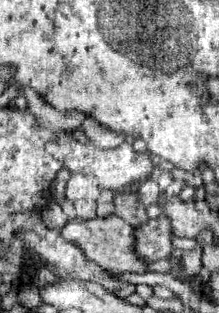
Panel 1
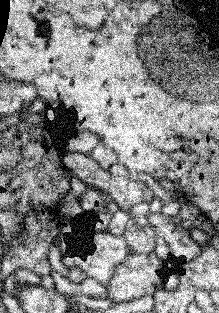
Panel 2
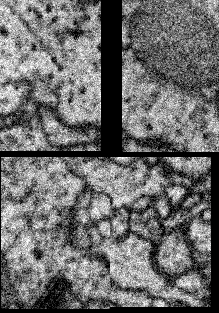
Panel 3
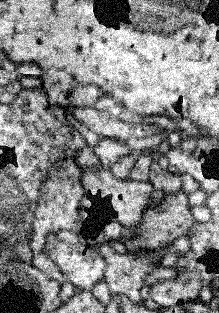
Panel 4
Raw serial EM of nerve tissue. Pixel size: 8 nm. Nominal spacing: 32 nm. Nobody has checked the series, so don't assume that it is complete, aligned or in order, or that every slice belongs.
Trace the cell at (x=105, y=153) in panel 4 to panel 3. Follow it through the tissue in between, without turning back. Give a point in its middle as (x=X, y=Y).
(x=103, y=208)

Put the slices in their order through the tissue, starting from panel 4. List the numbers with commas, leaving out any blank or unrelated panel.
4, 2, 1, 3

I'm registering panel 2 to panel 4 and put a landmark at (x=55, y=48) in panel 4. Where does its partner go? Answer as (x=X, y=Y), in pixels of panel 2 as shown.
(x=86, y=95)

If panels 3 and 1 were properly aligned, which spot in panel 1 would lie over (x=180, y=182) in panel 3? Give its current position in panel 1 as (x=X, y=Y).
(x=168, y=166)

